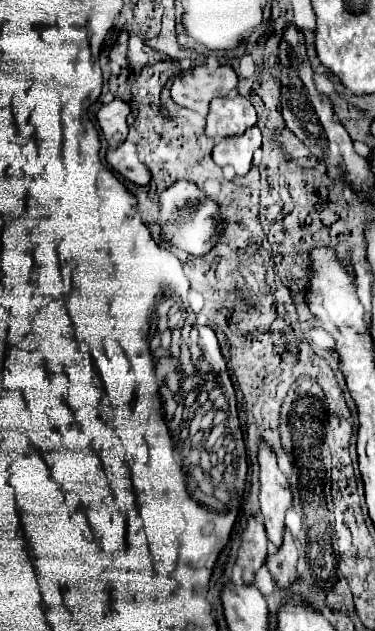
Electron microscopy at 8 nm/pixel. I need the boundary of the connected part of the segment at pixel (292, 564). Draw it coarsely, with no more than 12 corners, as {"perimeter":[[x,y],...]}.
{"perimeter":[[288,530],[266,566],[278,588],[300,580],[298,550]]}

